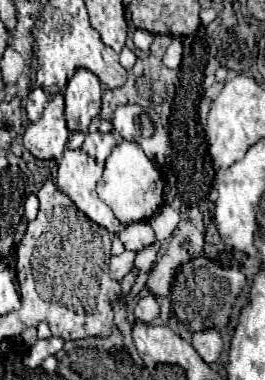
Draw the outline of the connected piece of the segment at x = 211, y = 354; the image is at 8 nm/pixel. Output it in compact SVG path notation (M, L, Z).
M206 328L206 330L192 334L192 346L206 364L212 364L218 360L220 352L222 352L222 338L220 338L218 330Z

